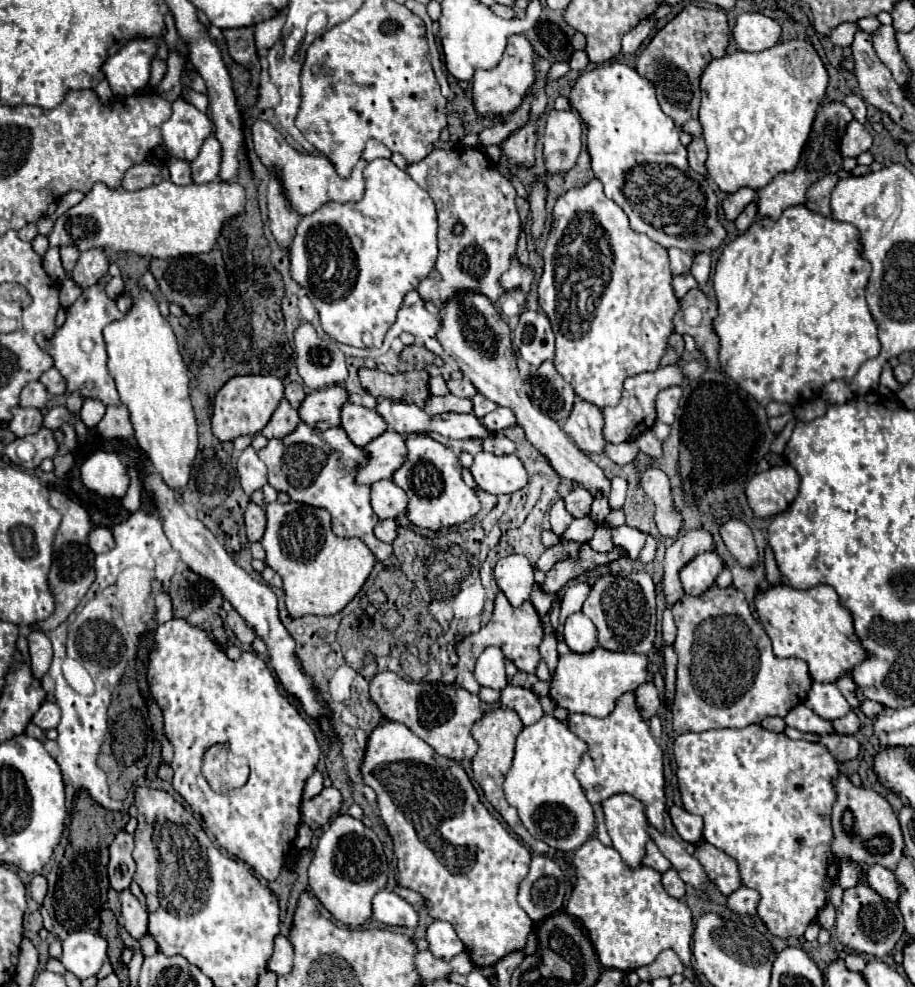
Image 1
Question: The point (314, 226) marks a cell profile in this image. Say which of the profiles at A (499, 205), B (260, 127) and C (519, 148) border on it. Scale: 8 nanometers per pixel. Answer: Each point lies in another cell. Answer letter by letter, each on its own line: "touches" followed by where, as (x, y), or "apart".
A: touches (437, 222)
B: touches (349, 201)
C: apart

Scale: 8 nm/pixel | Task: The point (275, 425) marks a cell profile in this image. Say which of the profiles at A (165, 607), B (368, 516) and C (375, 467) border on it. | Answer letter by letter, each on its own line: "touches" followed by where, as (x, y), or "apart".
A: apart
B: touches (287, 434)
C: apart

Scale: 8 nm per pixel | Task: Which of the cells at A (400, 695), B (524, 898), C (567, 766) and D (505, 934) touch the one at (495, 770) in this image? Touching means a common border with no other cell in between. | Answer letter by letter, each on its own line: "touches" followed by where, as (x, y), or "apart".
A: touches (473, 737)
B: touches (542, 853)
C: touches (516, 809)
D: touches (517, 837)

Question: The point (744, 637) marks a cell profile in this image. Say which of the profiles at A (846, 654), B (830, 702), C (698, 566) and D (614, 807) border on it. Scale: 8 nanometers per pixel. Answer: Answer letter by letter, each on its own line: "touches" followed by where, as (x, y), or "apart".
A: touches (785, 657)
B: touches (808, 692)
C: touches (701, 594)
D: apart

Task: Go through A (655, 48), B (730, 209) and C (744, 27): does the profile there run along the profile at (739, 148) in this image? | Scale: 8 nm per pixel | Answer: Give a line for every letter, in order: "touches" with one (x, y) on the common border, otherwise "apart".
A: touches (701, 92)
B: touches (743, 187)
C: touches (758, 51)

